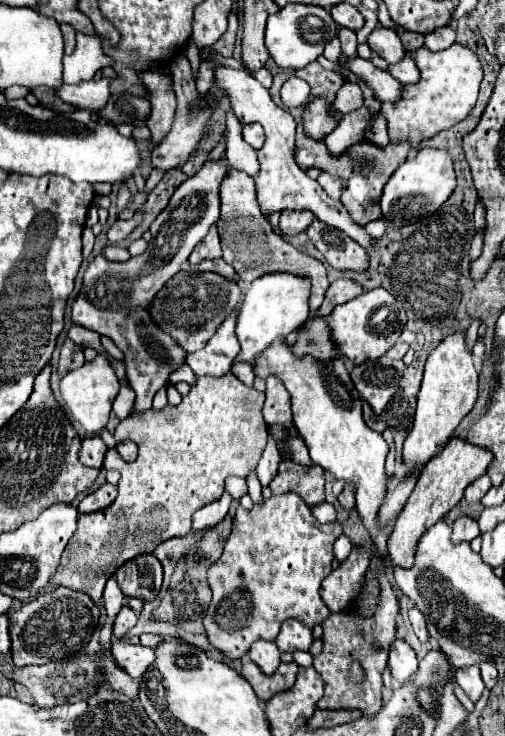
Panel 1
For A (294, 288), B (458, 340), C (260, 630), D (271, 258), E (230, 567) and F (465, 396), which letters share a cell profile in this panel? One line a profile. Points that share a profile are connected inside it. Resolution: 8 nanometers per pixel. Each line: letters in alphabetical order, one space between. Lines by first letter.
A
B F
C E
D

